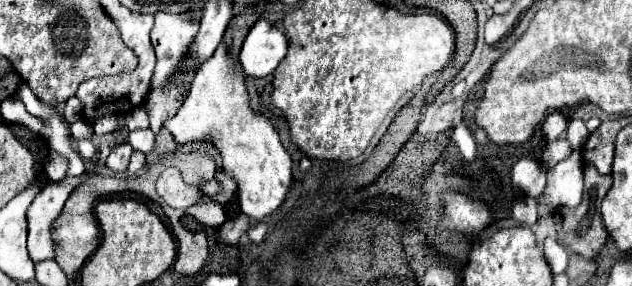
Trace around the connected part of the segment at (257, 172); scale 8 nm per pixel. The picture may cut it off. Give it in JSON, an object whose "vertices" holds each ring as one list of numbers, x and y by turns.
{"vertices":[[225,45,207,59,191,85,187,101,179,113,165,123,179,145,191,141,211,141,223,157,223,169,235,177,239,187,239,207,253,221,263,221,277,211,293,185,293,161,279,141,279,133,267,117,249,107,245,73]]}

